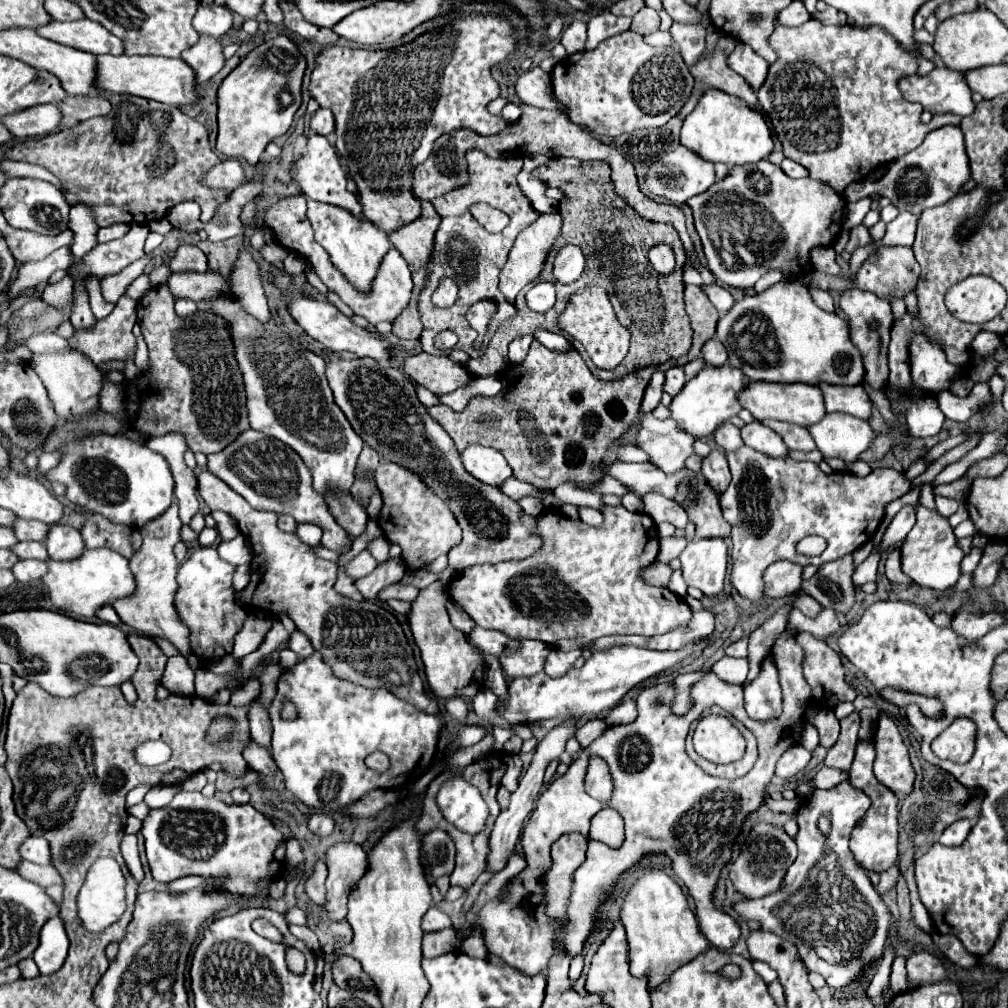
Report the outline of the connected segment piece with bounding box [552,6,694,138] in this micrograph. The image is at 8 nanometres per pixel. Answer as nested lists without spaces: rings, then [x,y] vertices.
[[[642,8],[632,18],[632,32],[616,34],[608,40],[604,40],[596,50],[592,52],[576,52],[574,56],[562,58],[554,70],[552,70],[552,88],[554,94],[560,98],[562,104],[568,104],[568,118],[570,122],[584,126],[594,136],[620,136],[624,132],[634,132],[640,128],[660,128],[670,118],[678,114],[678,110],[684,106],[684,98],[688,100],[694,90],[694,78],[690,74],[690,68],[686,66],[686,78],[684,78],[684,60],[676,46],[672,48],[652,48],[648,46],[640,34],[650,34],[660,28],[660,16],[652,8]]]

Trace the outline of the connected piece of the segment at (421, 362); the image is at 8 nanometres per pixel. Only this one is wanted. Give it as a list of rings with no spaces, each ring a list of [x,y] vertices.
[[[426,352],[408,356],[404,362],[404,372],[416,384],[426,386],[434,394],[454,392],[458,386],[470,380],[470,372],[464,366],[454,364],[446,356],[432,356]]]

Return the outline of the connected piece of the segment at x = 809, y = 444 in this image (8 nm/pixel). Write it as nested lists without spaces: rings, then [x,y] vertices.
[[[768,420],[764,424],[770,426],[774,432],[778,432],[790,450],[804,450],[804,452],[816,450],[816,444],[812,436],[806,432],[806,428],[800,428],[790,422],[778,422],[778,420]]]

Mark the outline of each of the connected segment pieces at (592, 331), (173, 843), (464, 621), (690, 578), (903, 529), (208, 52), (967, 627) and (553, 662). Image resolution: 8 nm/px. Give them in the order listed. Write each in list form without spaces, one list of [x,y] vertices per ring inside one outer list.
[[[600,286],[584,288],[572,296],[570,304],[566,306],[564,314],[560,316],[560,328],[564,328],[578,342],[582,342],[588,356],[592,358],[592,362],[598,368],[606,368],[606,370],[616,368],[622,362],[622,358],[626,356],[628,346],[630,346],[630,332],[624,326],[620,326],[620,320],[616,318],[616,312],[614,312],[606,292]]]
[[[180,790],[168,806],[150,810],[142,836],[152,876],[164,884],[190,874],[226,876],[232,894],[256,894],[260,880],[282,870],[284,834],[250,804],[226,804],[220,798],[208,800],[200,792]]]
[[[448,600],[446,604],[450,620],[452,625],[468,635],[475,626],[475,622],[454,602],[453,600]]]
[[[700,538],[688,542],[680,554],[682,574],[688,586],[714,596],[724,588],[728,566],[728,546],[722,538]]]
[[[908,504],[894,516],[890,526],[886,528],[882,544],[878,548],[878,554],[884,554],[886,550],[890,550],[890,546],[902,542],[904,536],[912,530],[912,524],[914,524],[914,510],[912,510],[912,504]]]
[[[200,36],[200,40],[192,48],[184,50],[180,58],[188,66],[194,68],[194,72],[196,72],[196,84],[198,86],[202,82],[208,82],[224,66],[222,44],[220,44],[218,38],[210,38],[210,36]]]
[[[960,610],[952,620],[952,628],[956,630],[956,634],[964,636],[966,640],[978,640],[986,632],[990,632],[992,628],[996,628],[1000,624],[1004,624],[1004,618],[998,612],[988,612],[988,614],[982,614],[982,616],[974,616],[966,610]]]
[[[552,650],[550,656],[546,658],[544,664],[544,672],[548,676],[562,676],[564,672],[568,672],[574,664],[574,660],[580,656],[580,652],[560,652],[560,650]]]

